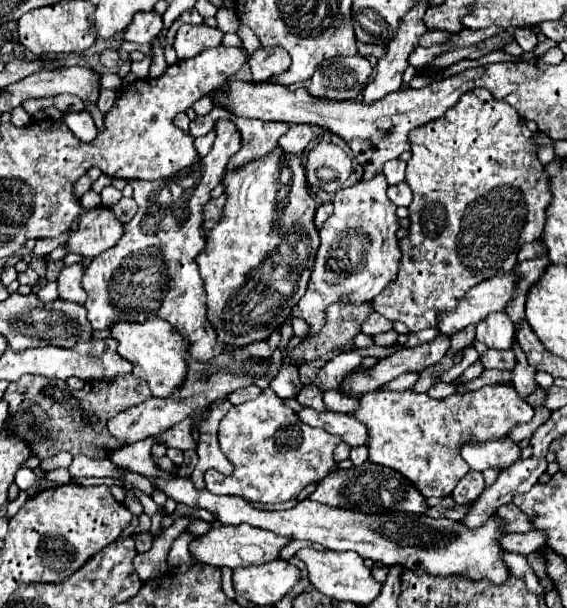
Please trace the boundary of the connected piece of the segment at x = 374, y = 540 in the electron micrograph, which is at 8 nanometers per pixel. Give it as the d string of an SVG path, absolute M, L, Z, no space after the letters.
M176 476L172 480L154 480L154 488L164 492L178 504L186 504L190 508L208 510L214 520L220 524L242 524L248 522L250 526L258 526L264 530L272 530L278 536L296 538L316 542L334 552L356 552L364 560L382 562L384 566L404 564L410 570L424 570L428 574L460 574L472 580L490 580L494 584L506 582L508 568L502 562L504 550L498 546L498 538L504 530L496 524L492 516L484 526L476 530L468 530L456 520L448 518L430 518L426 514L402 514L402 512L388 512L388 514L364 514L358 510L342 510L334 506L322 506L310 498L300 500L290 510L262 510L254 504L246 502L238 496L216 496L210 494L206 488L198 490L192 486L190 478Z

